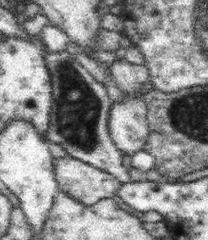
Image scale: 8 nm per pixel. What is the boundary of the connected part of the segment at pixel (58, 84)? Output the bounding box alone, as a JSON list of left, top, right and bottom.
[45,45,130,184]

